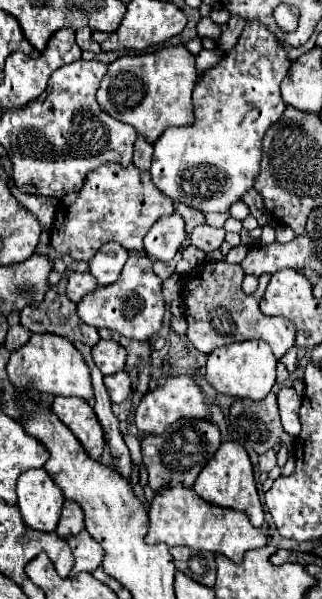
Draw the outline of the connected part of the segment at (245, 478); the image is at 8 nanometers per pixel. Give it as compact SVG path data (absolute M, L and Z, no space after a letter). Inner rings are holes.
M224 441L216 455L208 461L208 465L202 469L194 483L194 491L208 503L218 505L218 507L228 507L228 509L238 509L248 515L250 523L254 527L260 527L264 521L264 509L256 491L254 475L252 475L252 463L248 459L248 453L244 447L236 441Z

